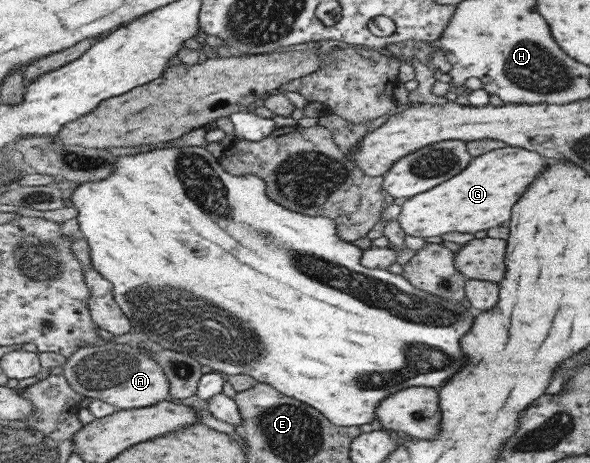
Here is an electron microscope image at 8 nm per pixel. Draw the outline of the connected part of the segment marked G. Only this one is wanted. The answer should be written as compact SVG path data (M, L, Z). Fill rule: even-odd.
M508 145L474 157L472 162L474 164L470 164L470 168L462 172L462 176L454 176L454 180L437 184L403 204L398 222L407 236L423 239L442 237L442 234L450 232L474 235L506 222L512 204L524 192L528 180L534 180L534 176L538 176L538 172L542 172L542 168L546 166L546 160L542 156L523 148L510 148Z

